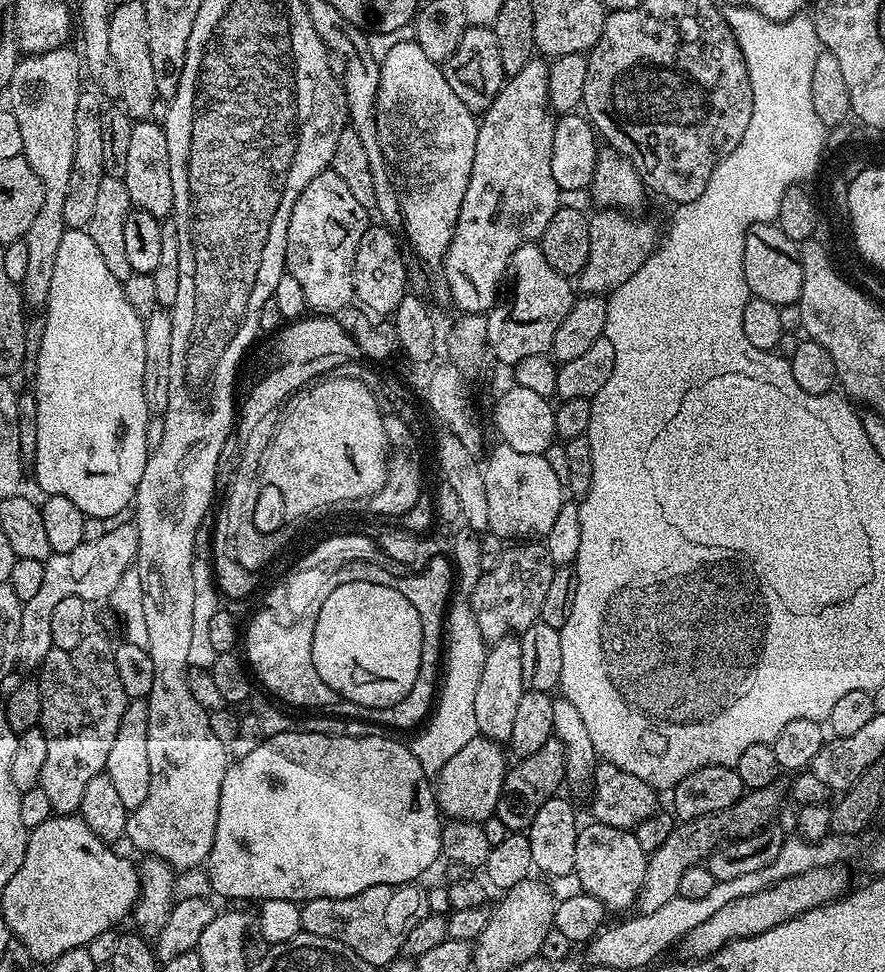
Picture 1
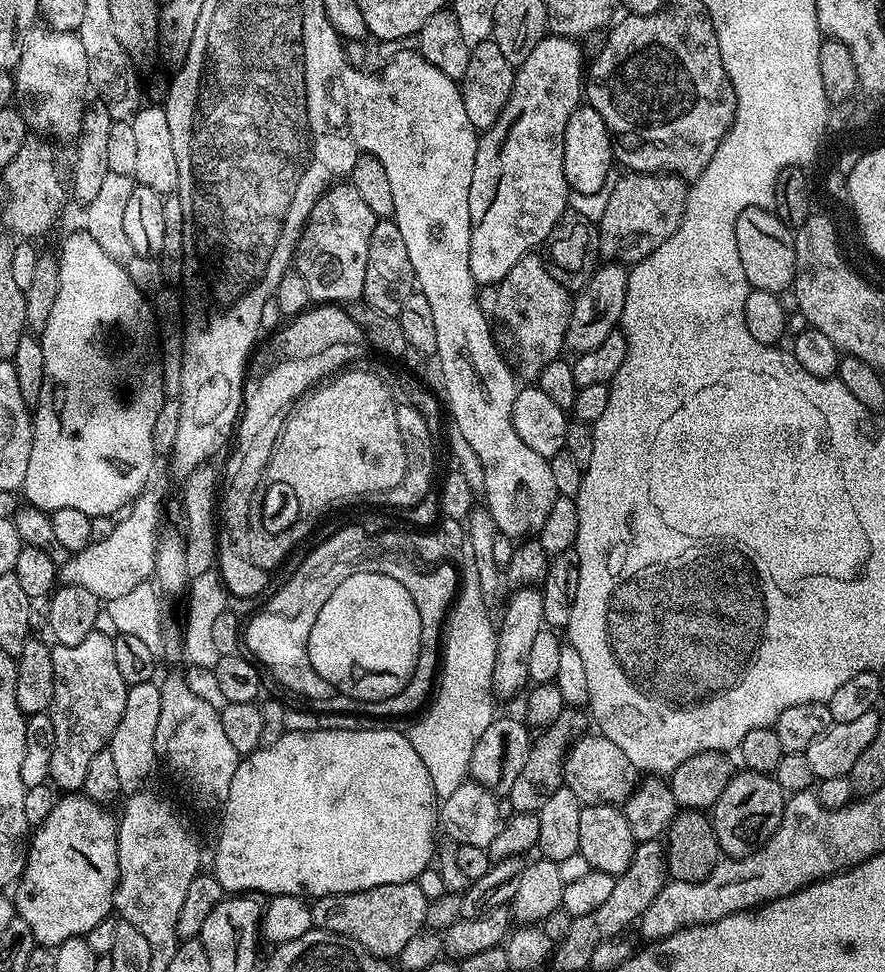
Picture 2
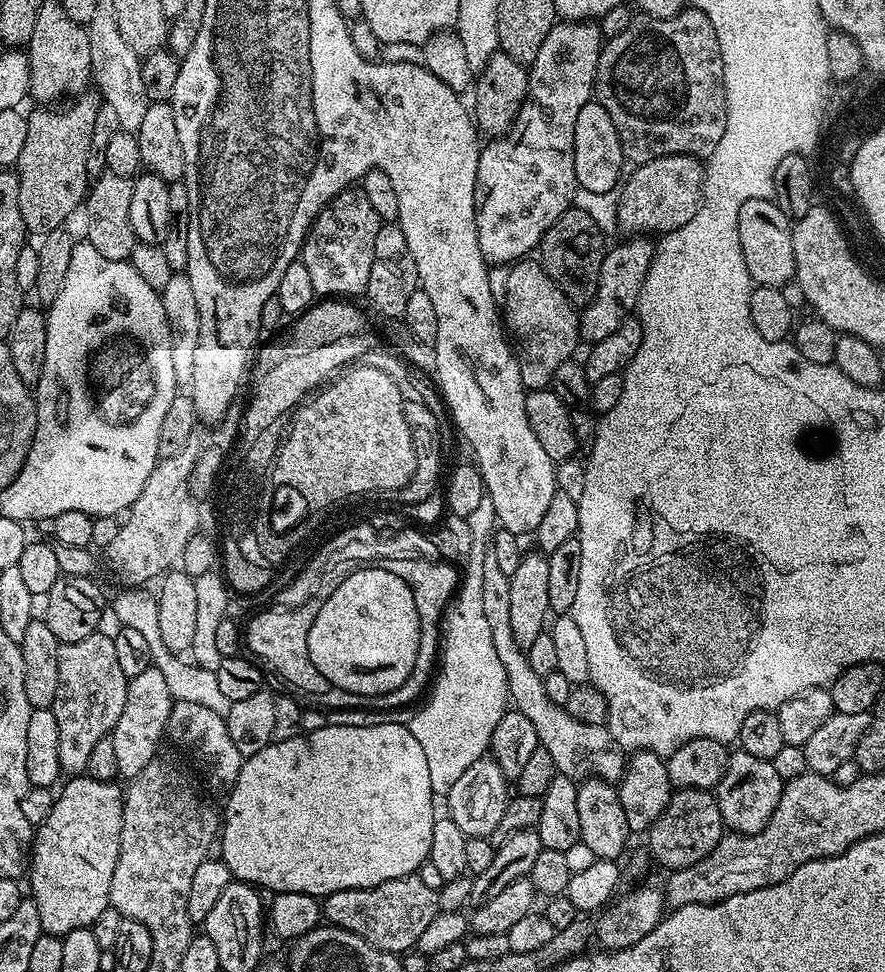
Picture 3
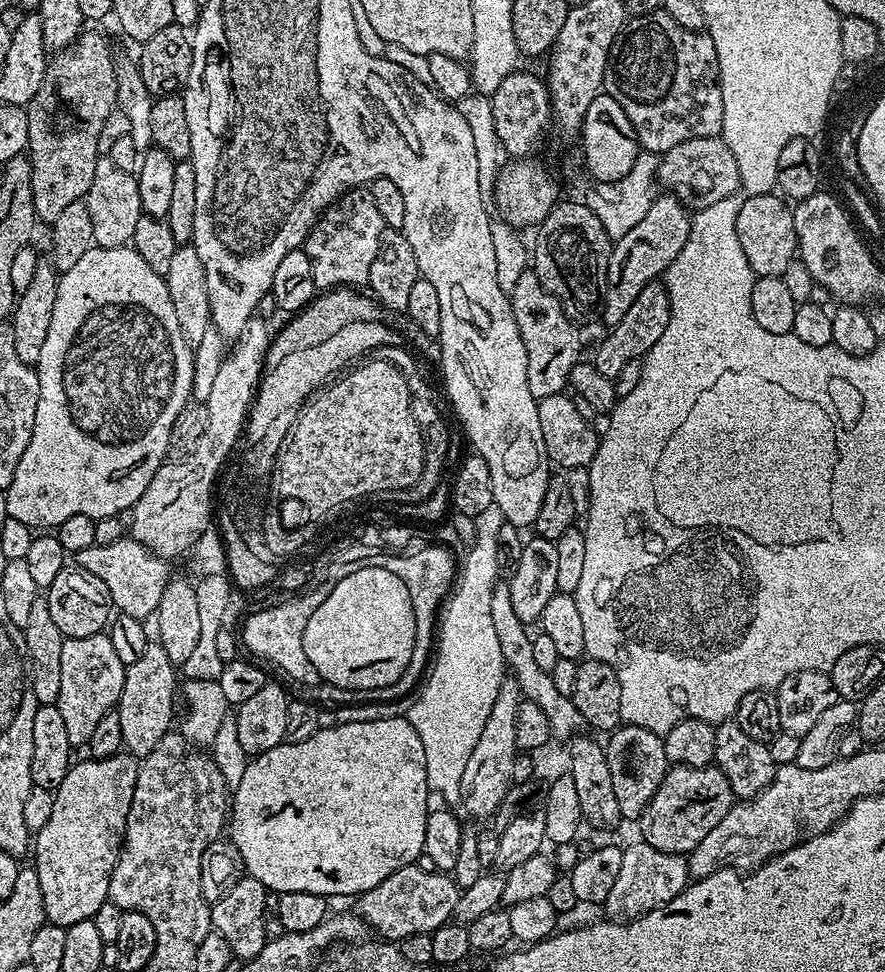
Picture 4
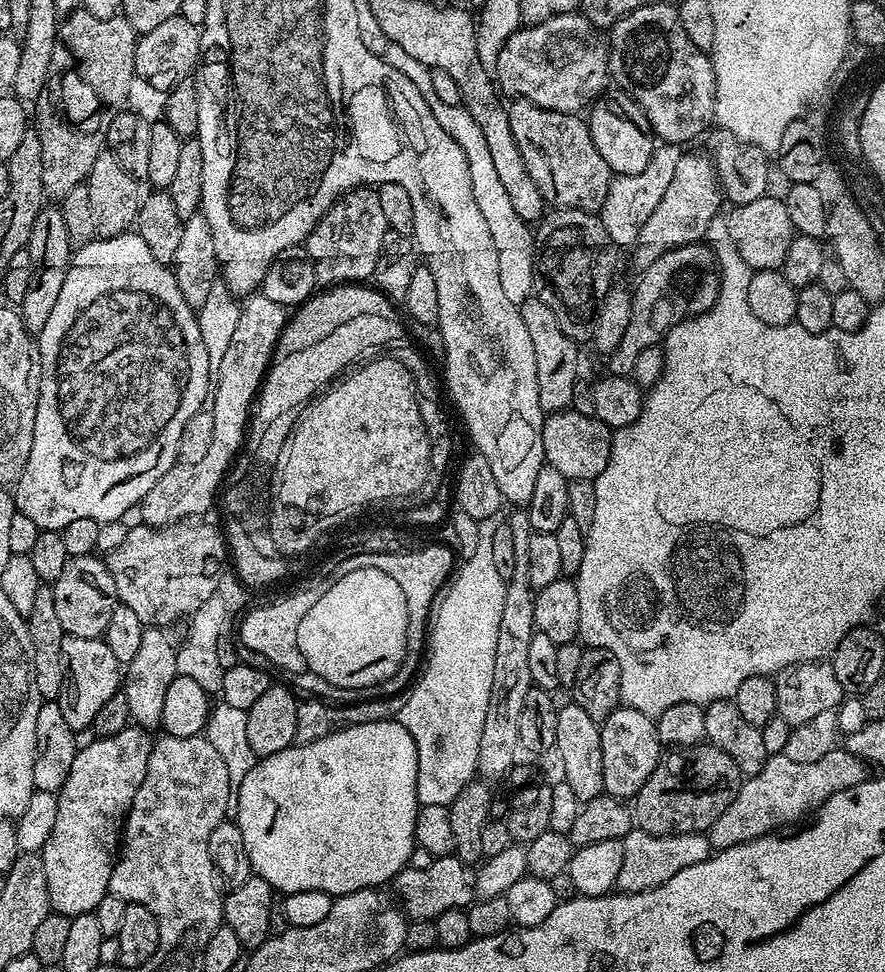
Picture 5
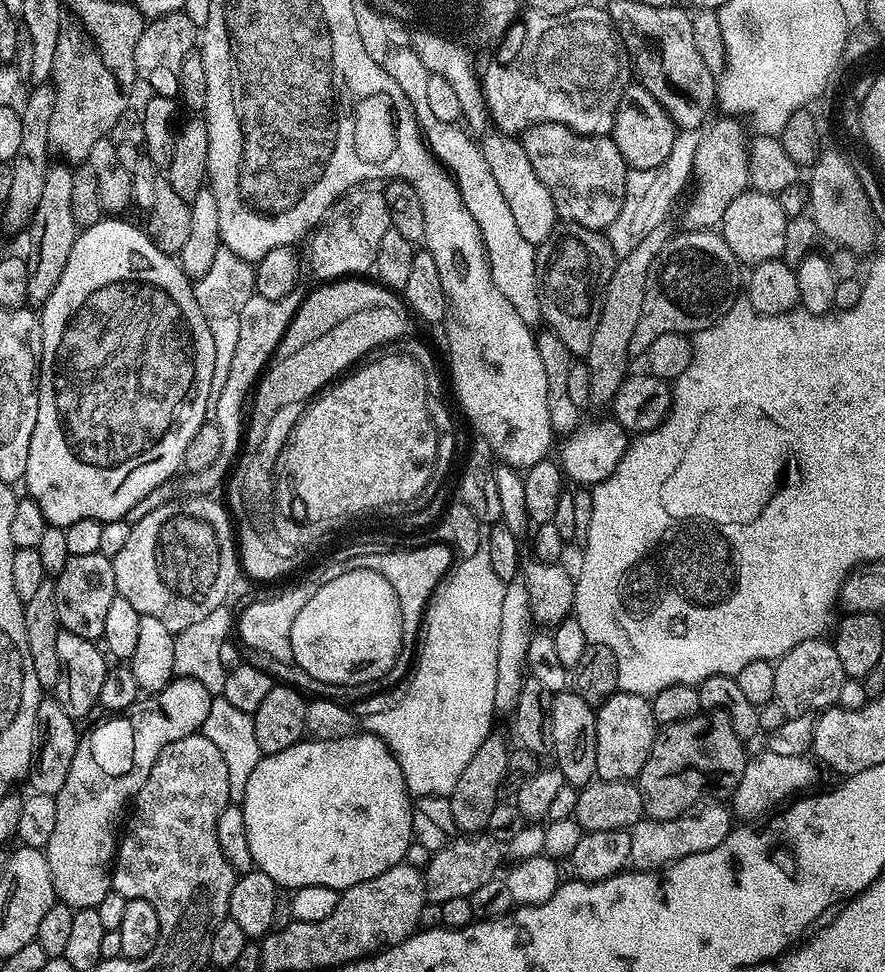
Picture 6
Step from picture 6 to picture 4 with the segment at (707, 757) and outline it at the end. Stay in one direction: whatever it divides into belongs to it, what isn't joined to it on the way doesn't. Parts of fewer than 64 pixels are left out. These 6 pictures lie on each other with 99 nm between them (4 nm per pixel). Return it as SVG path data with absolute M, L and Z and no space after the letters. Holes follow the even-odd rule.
M681 764L669 767L662 778L662 786L650 798L646 810L641 814L638 827L643 843L654 846L654 850L662 850L666 854L679 856L692 852L726 818L732 809L734 797L730 790L730 782L726 782L726 774L719 768L707 764L691 768Z

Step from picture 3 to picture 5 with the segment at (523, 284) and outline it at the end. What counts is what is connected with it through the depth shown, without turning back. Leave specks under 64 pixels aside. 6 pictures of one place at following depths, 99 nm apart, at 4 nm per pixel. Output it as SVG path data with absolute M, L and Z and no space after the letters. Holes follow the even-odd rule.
M529 298L519 305L522 322L530 333L530 343L534 345L534 358L538 362L538 402L546 414L567 412L572 407L571 399L578 379L580 352L577 341L571 340L562 330L554 310L539 298Z

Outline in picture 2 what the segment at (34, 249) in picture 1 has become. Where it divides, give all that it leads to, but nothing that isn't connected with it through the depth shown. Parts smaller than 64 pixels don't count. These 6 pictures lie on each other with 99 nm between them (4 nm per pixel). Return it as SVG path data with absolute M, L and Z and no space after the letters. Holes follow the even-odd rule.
M33 26L26 34L22 58L18 58L18 66L14 70L14 104L28 123L29 129L41 138L75 141L82 130L82 114L89 96L86 49L83 48L79 35L74 32L53 32L47 26Z

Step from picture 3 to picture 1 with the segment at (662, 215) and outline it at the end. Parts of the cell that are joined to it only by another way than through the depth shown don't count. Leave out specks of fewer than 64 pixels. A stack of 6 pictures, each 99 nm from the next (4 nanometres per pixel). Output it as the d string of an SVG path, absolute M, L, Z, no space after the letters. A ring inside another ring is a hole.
M605 208L588 216L590 234L590 258L580 271L578 288L581 293L594 296L611 294L630 274L634 274L647 262L658 247L656 228L648 220L635 220L635 215L624 210ZM596 212L596 213L595 213ZM580 283L580 284L579 284ZM581 288L581 289L580 289Z

